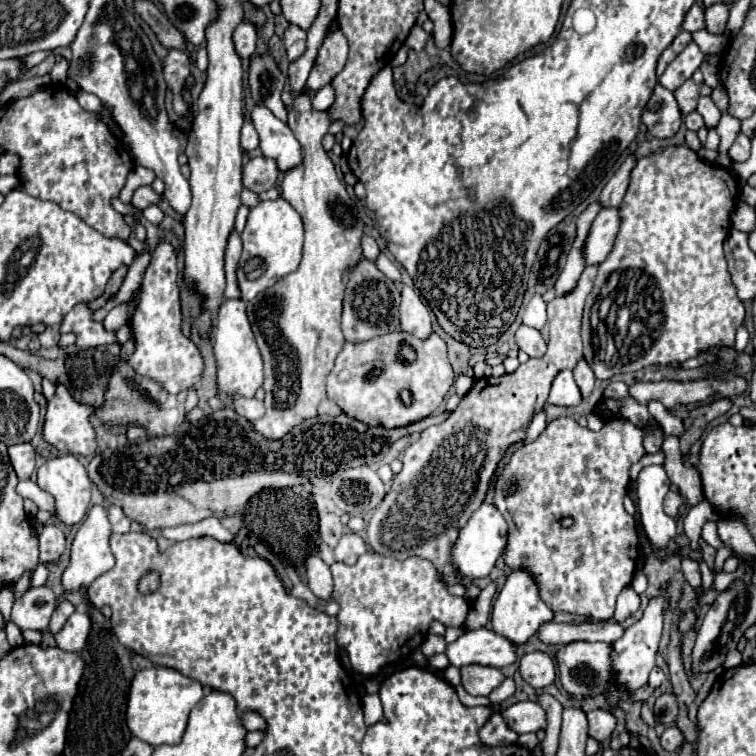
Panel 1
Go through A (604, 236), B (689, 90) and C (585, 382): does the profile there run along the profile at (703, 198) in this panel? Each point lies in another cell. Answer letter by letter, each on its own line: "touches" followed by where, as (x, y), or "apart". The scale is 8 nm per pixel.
A: touches (614, 238)
B: apart
C: touches (590, 367)

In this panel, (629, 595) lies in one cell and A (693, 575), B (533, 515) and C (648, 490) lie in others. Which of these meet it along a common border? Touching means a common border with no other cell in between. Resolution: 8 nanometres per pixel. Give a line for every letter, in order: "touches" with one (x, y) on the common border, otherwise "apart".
A: apart
B: touches (616, 598)
C: apart

